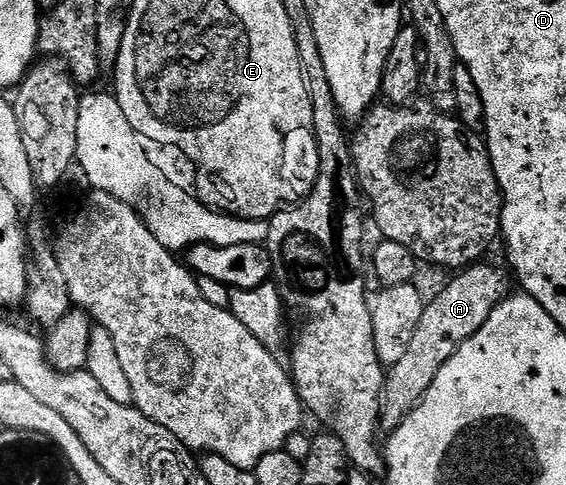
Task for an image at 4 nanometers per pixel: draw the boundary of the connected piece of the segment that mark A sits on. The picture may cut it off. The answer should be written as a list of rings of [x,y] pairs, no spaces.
[[[476,261],[456,270],[452,274],[455,276],[432,299],[430,296],[417,321],[417,327],[413,329],[413,337],[409,337],[409,349],[405,349],[399,361],[390,364],[383,380],[379,419],[384,428],[394,429],[403,422],[403,416],[419,402],[433,377],[441,369],[441,365],[449,361],[455,348],[485,323],[496,304],[512,290],[508,272],[502,266],[494,267],[487,262]]]

